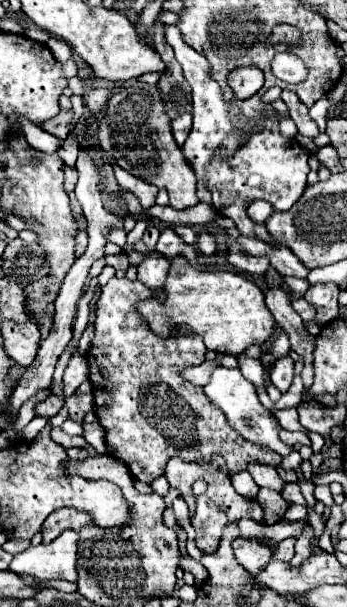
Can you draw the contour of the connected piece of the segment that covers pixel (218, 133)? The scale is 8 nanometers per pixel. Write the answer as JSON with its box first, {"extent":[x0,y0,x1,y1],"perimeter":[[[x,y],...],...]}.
{"extent":[165,25,309,245],"perimeter":[[[175,25],[165,27],[165,41],[173,47],[175,59],[181,63],[183,75],[193,87],[193,129],[181,149],[183,155],[191,161],[197,177],[207,177],[209,191],[213,193],[213,209],[219,215],[229,217],[243,237],[259,237],[269,245],[277,245],[277,241],[267,233],[265,223],[255,223],[249,219],[247,203],[263,199],[269,201],[275,211],[289,211],[307,187],[309,151],[303,149],[297,141],[283,137],[279,133],[277,121],[267,121],[263,131],[251,135],[251,139],[243,147],[239,147],[227,161],[221,161],[219,145],[233,131],[227,117],[231,105],[223,101],[219,85],[211,79],[207,59],[203,59],[203,55],[199,55],[181,39],[181,33]]]}

